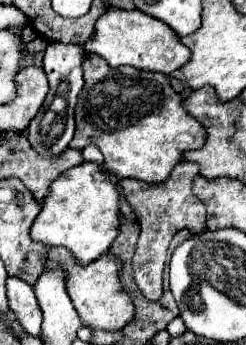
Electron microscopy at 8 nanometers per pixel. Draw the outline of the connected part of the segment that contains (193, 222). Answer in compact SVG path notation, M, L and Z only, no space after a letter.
M178 162L176 168L170 172L168 180L160 184L146 184L140 180L124 178L120 186L124 190L124 198L132 206L138 222L140 222L140 240L136 242L136 252L132 256L134 280L140 292L150 302L158 302L162 298L163 274L167 262L167 253L172 236L184 228L194 230L200 234L206 228L206 208L204 204L192 194L192 180L198 174L198 166L192 162Z

